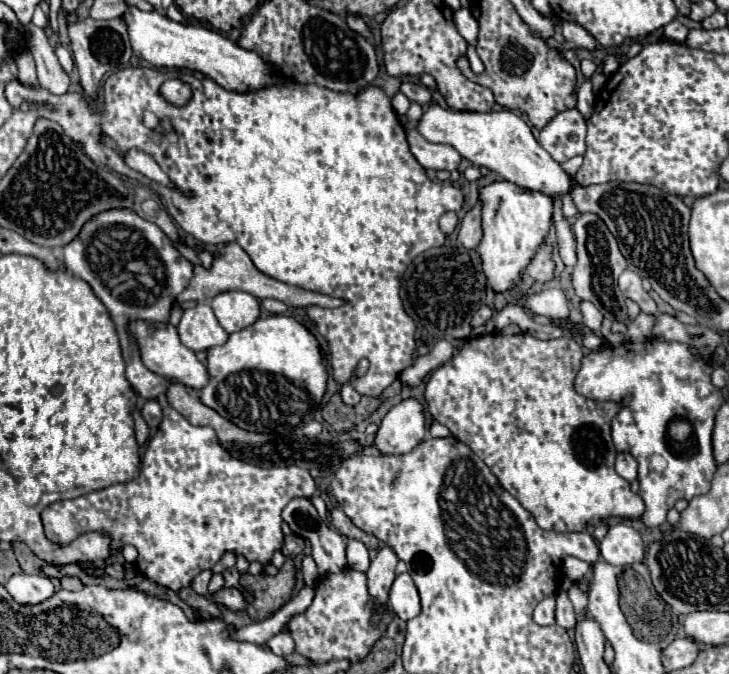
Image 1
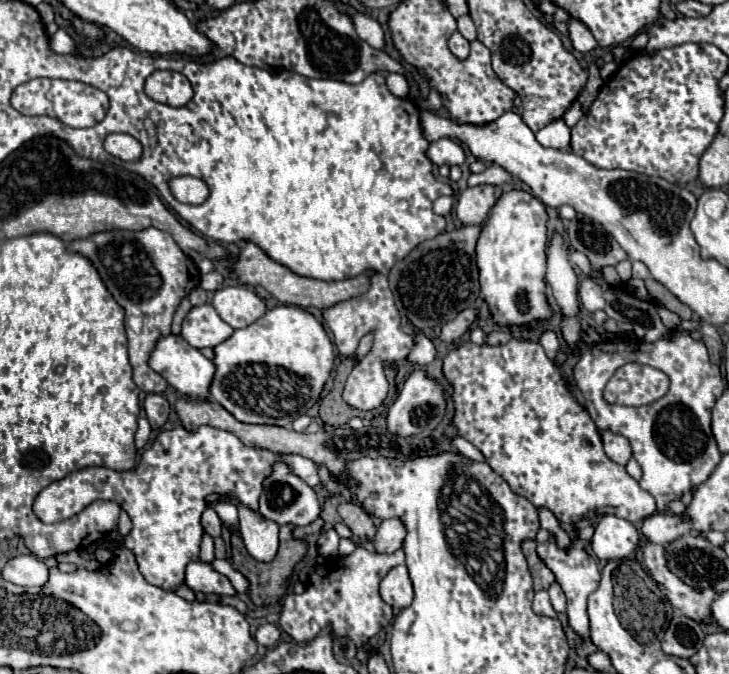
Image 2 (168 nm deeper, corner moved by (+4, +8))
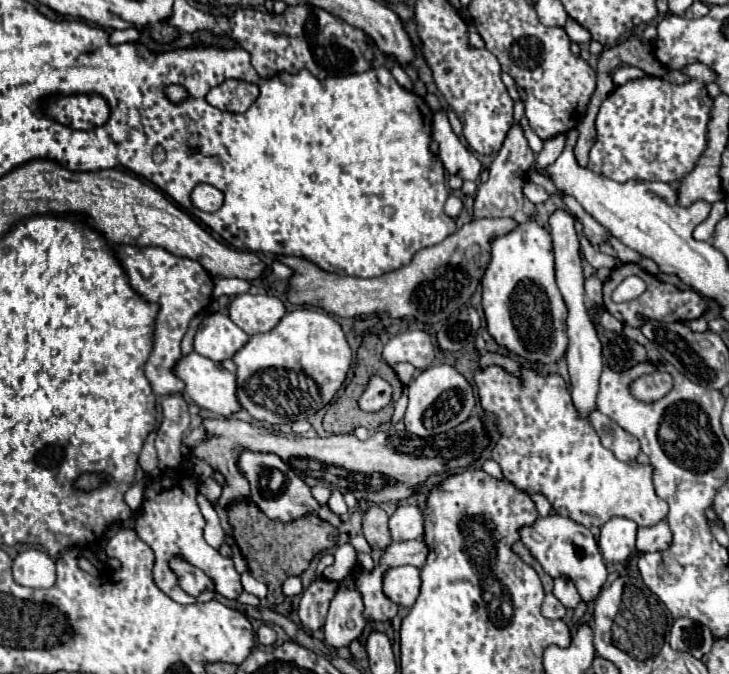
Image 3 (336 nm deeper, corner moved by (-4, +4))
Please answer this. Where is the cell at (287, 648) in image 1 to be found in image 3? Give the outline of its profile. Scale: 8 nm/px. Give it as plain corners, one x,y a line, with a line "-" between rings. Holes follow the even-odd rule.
262,624
262,626
256,630
256,640
258,640
258,644
262,644
262,646
272,646
272,644
276,642
276,632
274,632
274,628
268,626
268,624

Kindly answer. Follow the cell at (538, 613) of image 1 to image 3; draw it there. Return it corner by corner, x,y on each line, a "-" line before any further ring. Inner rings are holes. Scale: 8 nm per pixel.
546,594
544,604
542,604
542,614
546,618
564,618
566,608
564,608
564,604
554,594

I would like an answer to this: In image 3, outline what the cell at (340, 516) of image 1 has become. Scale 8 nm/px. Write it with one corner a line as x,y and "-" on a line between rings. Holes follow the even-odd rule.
372,506
362,520
362,530
374,550
386,550
392,544
388,530
388,514
380,506

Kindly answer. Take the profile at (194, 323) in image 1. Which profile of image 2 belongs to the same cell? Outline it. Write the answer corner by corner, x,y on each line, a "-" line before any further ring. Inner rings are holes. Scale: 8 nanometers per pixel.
212,304
194,306
184,322
182,322
182,338
192,348
212,348
220,342
224,342
234,332
232,326
228,326

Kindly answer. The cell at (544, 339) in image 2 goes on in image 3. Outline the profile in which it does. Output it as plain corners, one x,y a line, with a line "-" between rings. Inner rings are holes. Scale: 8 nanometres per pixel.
592,412
590,422
592,422
596,434
600,436
602,446
612,450
618,460
624,460
624,462
636,460
636,456
640,452
640,442
636,436
622,430
614,420
610,420
602,412

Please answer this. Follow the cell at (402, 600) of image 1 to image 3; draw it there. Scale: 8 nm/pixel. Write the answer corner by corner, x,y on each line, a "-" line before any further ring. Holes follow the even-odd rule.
414,566
388,568
384,572
384,594
398,606
412,608
420,592
420,570

